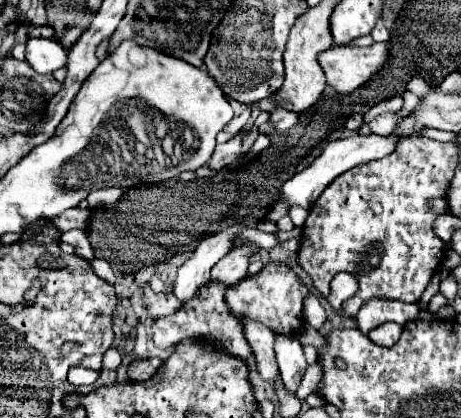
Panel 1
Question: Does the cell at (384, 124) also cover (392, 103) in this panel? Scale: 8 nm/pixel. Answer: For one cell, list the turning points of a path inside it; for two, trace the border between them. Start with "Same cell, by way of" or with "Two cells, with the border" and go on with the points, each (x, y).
Two cells, with the border (369, 124), (379, 115), (397, 112)

